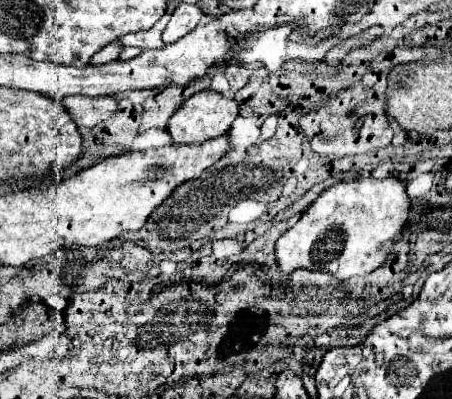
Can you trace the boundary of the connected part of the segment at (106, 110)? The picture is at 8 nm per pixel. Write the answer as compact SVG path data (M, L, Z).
M74 95L62 101L70 117L80 129L94 127L96 123L108 119L116 111L116 101L112 97L98 97L90 99L86 95Z

